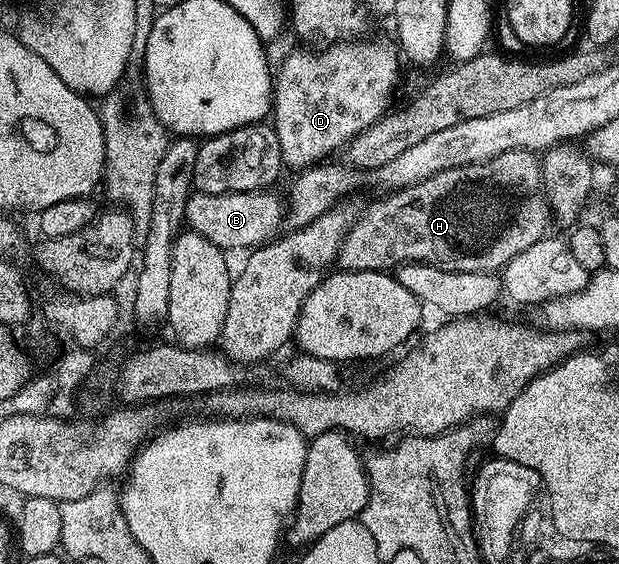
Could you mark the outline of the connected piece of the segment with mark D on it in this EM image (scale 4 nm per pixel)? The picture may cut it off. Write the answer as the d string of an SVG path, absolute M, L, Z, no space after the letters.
M381 38L378 42L369 40L349 40L344 44L329 44L322 54L312 54L309 50L298 48L287 56L287 60L275 70L273 83L273 104L271 125L277 133L281 161L293 172L300 172L310 166L326 161L328 154L344 151L349 141L358 138L367 128L390 113L393 93L401 82L402 55L392 41Z

